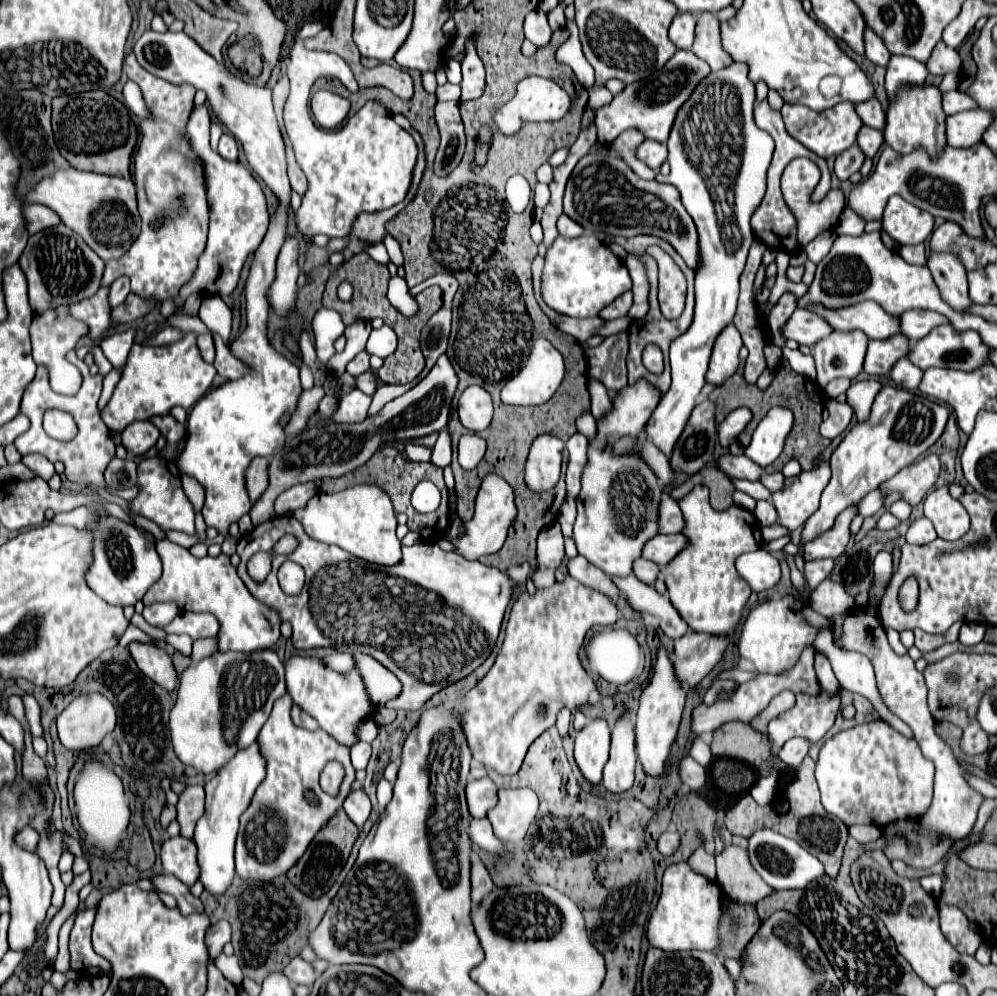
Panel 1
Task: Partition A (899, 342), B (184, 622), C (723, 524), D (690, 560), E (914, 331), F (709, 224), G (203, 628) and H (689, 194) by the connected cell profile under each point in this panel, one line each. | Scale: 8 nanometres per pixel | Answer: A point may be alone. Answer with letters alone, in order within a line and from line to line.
A
B G
C D
E
F H

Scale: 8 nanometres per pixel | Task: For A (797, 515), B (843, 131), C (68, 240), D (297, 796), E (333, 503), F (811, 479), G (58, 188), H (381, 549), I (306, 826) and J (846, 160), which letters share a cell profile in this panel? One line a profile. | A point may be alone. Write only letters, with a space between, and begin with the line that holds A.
A F
B
C
D I
E H
G
J

